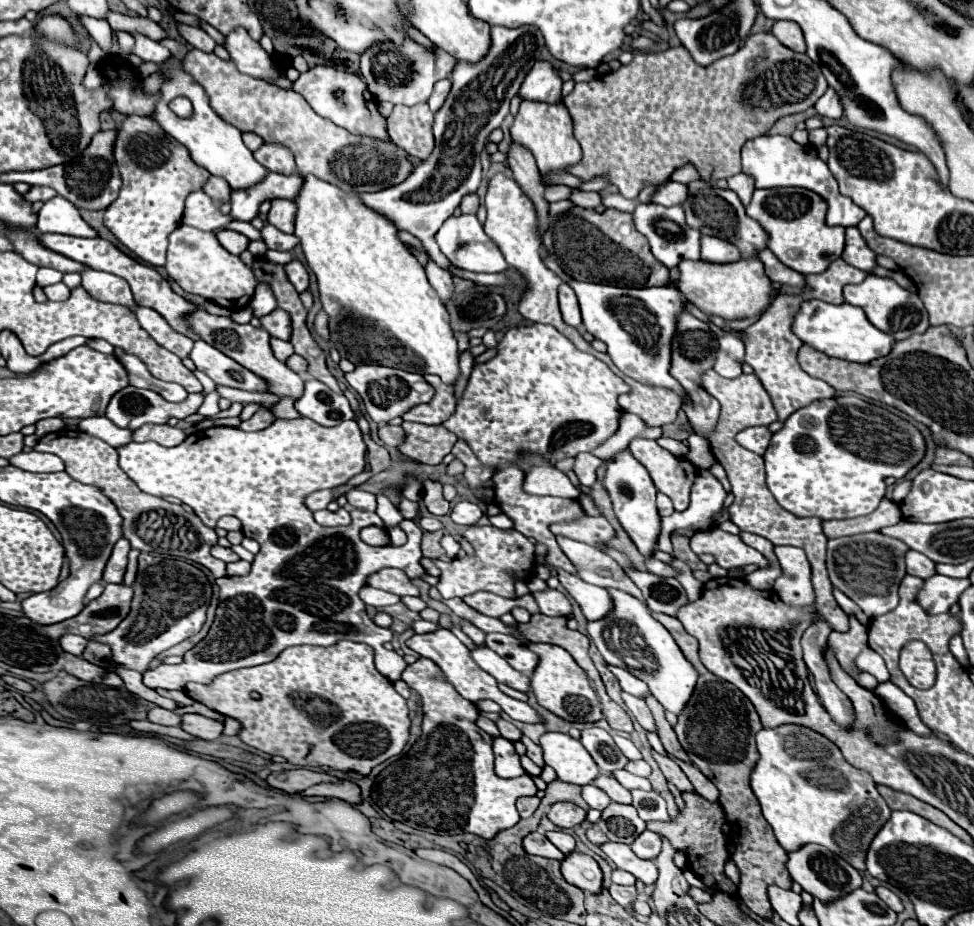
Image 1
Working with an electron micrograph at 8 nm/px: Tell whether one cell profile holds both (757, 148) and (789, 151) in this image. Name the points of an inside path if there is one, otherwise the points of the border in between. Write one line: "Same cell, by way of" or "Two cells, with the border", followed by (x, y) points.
Same cell, by way of (773, 149)

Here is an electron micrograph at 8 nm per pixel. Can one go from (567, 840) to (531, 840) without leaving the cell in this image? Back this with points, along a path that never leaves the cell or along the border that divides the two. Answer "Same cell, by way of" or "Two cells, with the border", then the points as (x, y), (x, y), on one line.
Two cells, with the border (545, 834), (545, 836), (558, 849), (560, 849), (560, 851), (562, 851), (562, 853), (564, 853), (565, 856)

